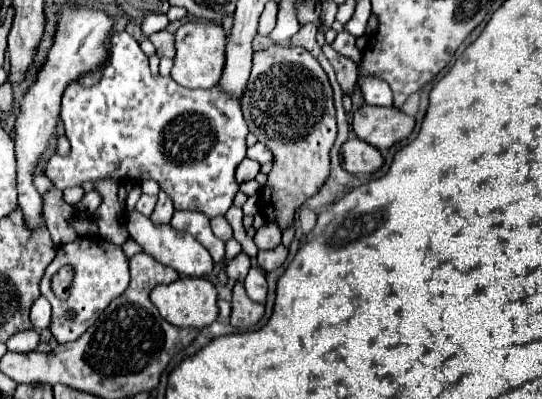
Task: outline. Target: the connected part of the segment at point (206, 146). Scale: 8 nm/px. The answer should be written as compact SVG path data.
M126 31L112 33L112 59L104 69L100 83L94 87L80 87L70 83L62 95L60 109L66 137L72 145L68 157L52 155L46 163L46 177L58 189L68 189L84 181L112 177L116 181L136 181L152 177L172 197L178 211L198 211L208 219L226 215L238 193L234 179L236 165L246 157L248 127L240 113L240 105L214 89L186 89L172 77L150 75L148 57L142 53L140 43Z

